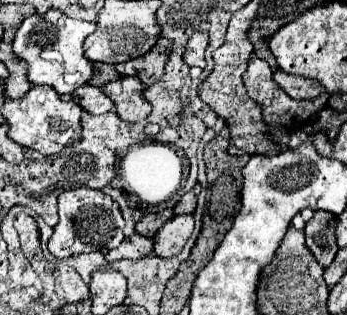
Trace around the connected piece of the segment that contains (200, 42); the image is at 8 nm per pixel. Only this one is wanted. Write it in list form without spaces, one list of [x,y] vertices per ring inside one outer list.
[[[193,32],[193,36],[189,38],[187,46],[185,46],[185,52],[183,52],[183,62],[187,66],[199,66],[203,68],[205,66],[205,48],[209,44],[209,36],[205,32]]]

